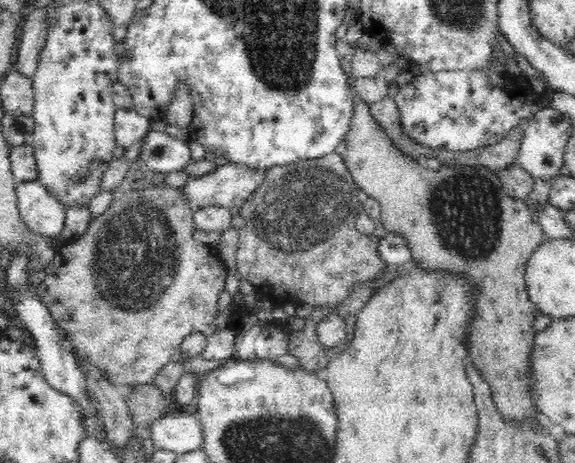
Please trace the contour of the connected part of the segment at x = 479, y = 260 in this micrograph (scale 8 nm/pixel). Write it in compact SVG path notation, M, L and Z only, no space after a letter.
M355 92L355 107L352 115L352 123L350 123L350 129L346 134L347 150L342 155L349 169L353 180L357 183L359 189L362 189L367 195L376 199L381 205L381 214L379 221L383 228L386 228L387 232L394 232L402 235L408 241L410 251L412 254L412 260L418 264L422 270L444 270L444 272L454 272L454 274L462 275L462 277L470 277L474 281L478 281L480 285L480 297L476 299L474 307L472 307L472 327L468 333L468 339L466 343L470 343L470 357L474 361L474 367L481 373L484 381L488 383L492 392L492 399L495 401L496 407L500 412L500 415L506 421L537 421L543 420L540 411L536 408L534 400L532 399L530 390L530 353L532 351L532 345L534 345L534 339L526 339L526 337L534 337L533 321L535 317L539 315L537 307L530 301L529 293L525 284L525 269L530 256L538 249L538 246L544 241L544 234L541 225L535 221L532 209L527 205L525 200L517 200L510 197L507 193L504 193L504 187L500 183L500 178L496 175L496 171L488 169L482 165L442 165L437 170L427 168L427 166L416 159L412 159L409 155L402 153L393 143L388 139L388 136L384 133L384 130L375 122L375 119L370 113L368 103L360 100L360 96Z

